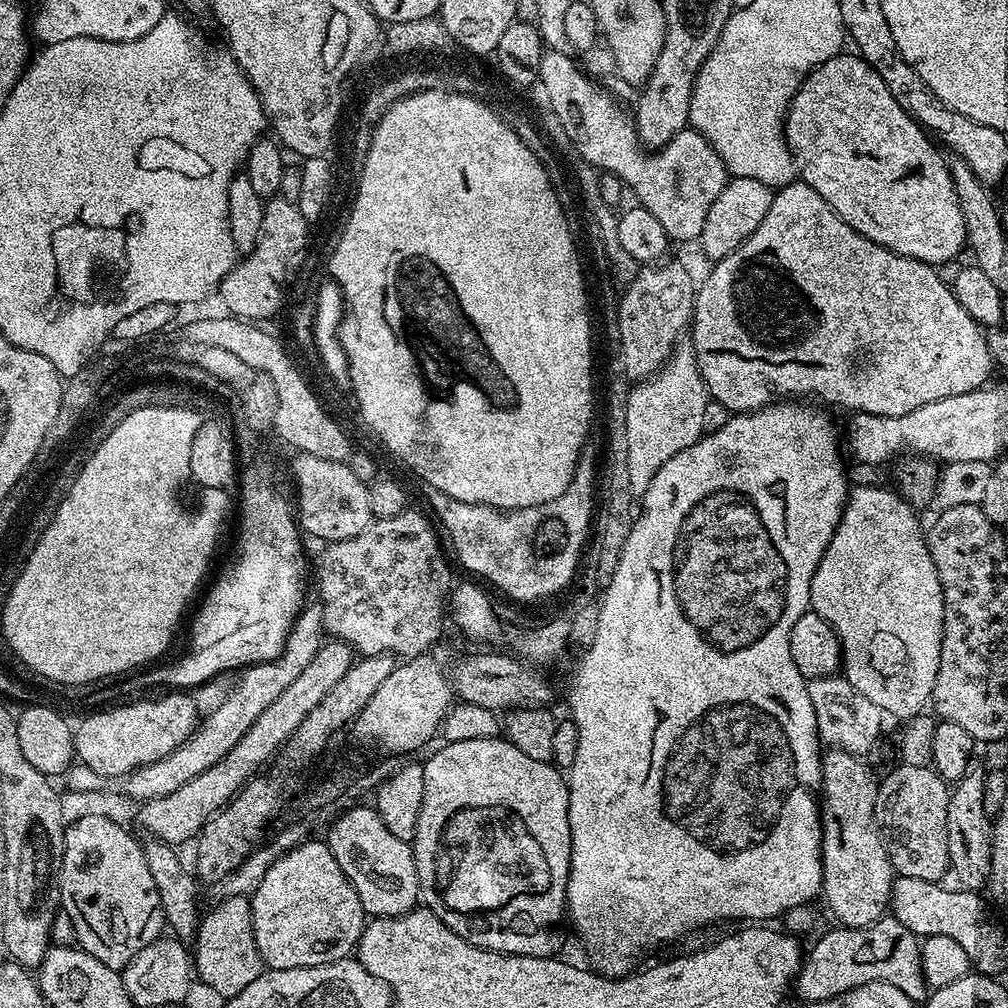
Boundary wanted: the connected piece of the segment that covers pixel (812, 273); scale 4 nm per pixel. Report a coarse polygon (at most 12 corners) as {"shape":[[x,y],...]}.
{"shape":[[809,184],[696,290],[732,414],[901,416],[993,379],[933,265]]}

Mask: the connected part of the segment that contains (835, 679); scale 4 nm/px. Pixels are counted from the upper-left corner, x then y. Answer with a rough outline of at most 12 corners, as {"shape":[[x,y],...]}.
{"shape":[[842,674],[808,680],[829,749],[867,757],[886,713]]}

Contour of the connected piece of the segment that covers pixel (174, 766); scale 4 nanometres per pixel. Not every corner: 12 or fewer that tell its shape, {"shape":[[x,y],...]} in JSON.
{"shape":[[309,603],[280,657],[244,677],[188,741],[123,777],[139,802],[165,797],[230,754],[326,640]]}

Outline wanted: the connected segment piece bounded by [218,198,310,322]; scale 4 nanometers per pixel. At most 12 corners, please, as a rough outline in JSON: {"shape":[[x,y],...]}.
{"shape":[[265,203],[254,250],[218,289],[235,319],[264,322],[303,266],[310,223]]}

